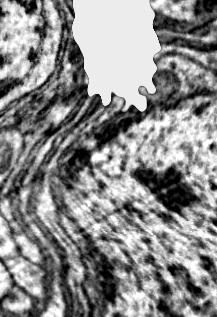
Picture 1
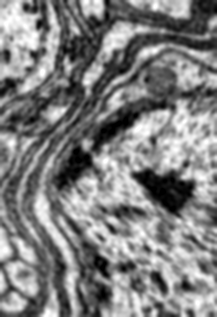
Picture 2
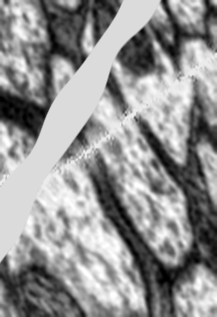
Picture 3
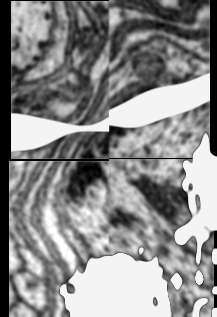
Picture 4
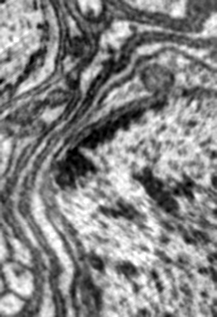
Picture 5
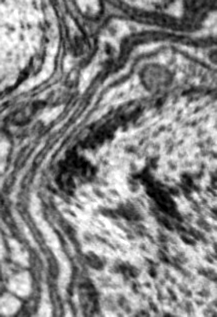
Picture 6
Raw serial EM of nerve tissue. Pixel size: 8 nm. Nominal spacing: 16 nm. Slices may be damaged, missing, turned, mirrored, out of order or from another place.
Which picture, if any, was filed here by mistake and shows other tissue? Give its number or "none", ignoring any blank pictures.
3

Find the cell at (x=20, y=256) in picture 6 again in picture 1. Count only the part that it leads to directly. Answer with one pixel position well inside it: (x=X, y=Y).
(x=29, y=248)

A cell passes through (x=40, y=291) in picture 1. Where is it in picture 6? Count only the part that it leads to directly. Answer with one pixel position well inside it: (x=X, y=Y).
(x=22, y=281)

